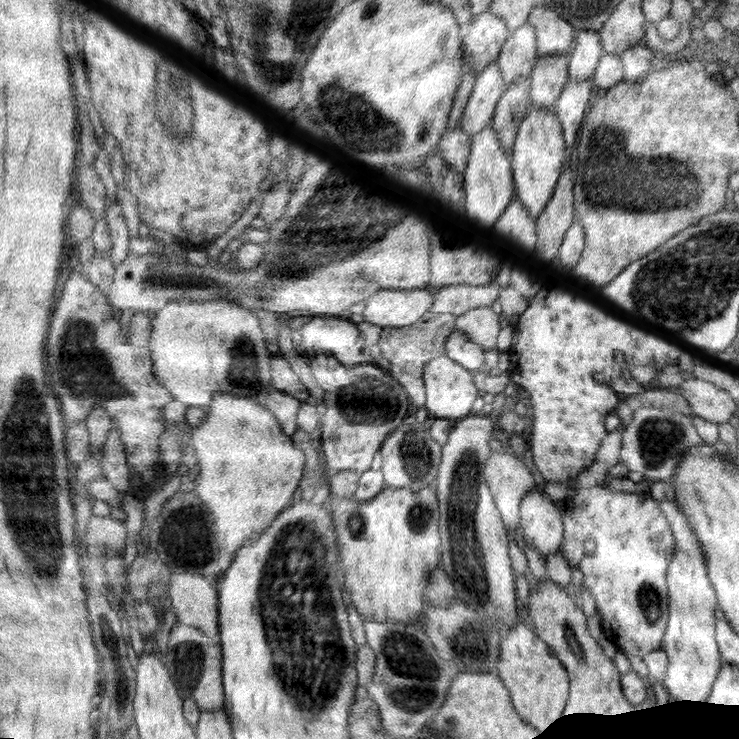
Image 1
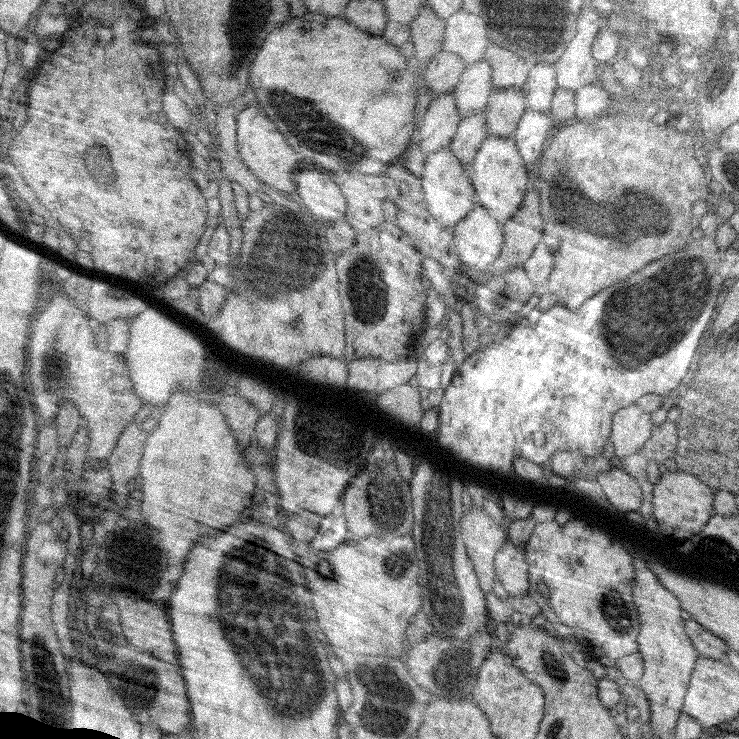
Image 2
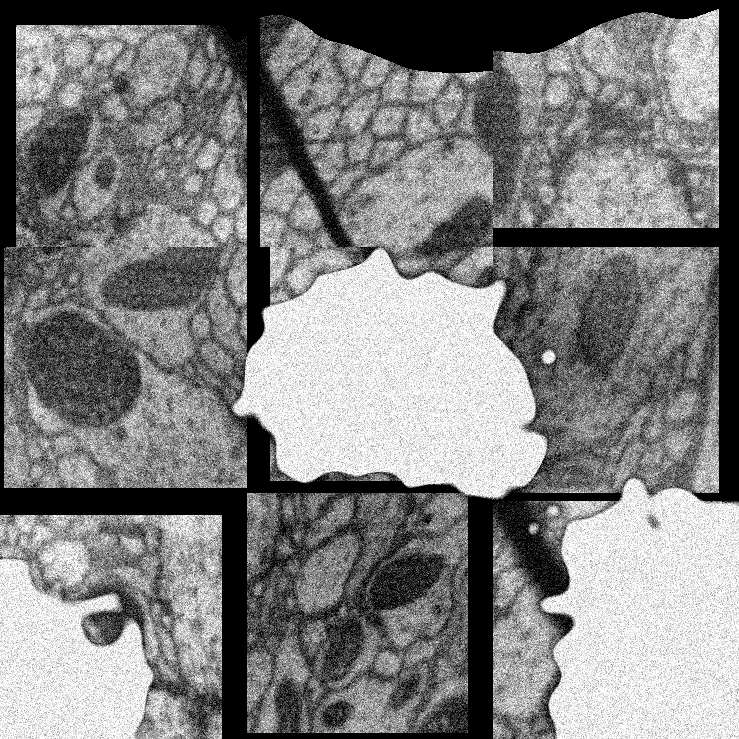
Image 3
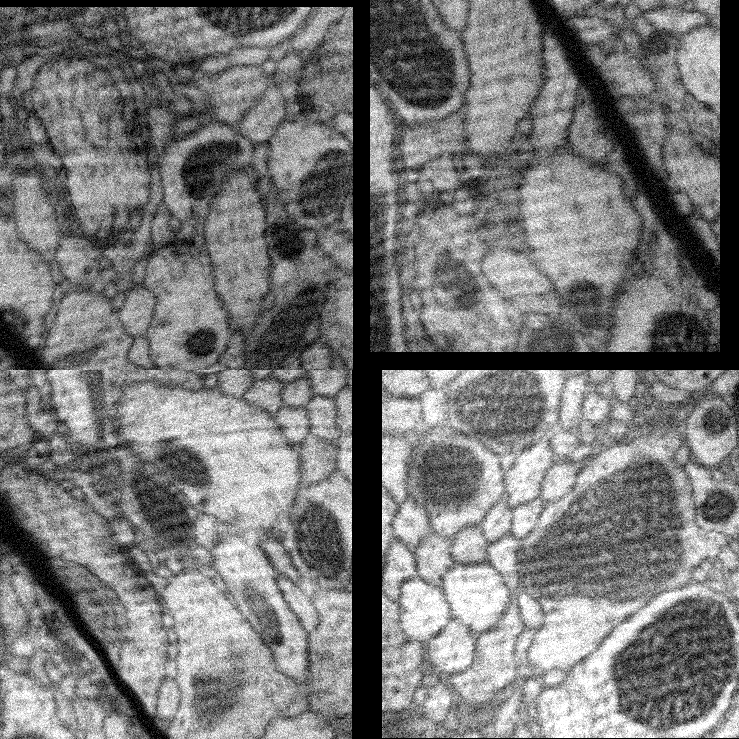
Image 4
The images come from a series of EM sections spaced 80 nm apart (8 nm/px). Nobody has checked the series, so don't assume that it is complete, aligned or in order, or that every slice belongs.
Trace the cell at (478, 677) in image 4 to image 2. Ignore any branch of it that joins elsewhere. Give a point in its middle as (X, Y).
(524, 233)

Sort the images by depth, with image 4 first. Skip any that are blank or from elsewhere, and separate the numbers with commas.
4, 3, 1, 2

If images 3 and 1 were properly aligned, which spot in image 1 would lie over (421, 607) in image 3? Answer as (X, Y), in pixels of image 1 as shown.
(350, 432)

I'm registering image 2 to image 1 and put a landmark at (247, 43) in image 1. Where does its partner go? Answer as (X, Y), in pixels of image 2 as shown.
(189, 47)

